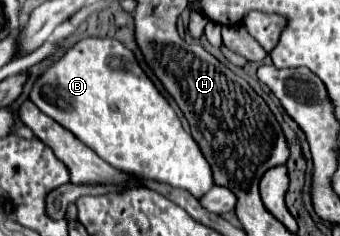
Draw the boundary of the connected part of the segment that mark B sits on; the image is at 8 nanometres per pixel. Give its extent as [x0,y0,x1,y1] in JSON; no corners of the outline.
[30,37,214,199]

